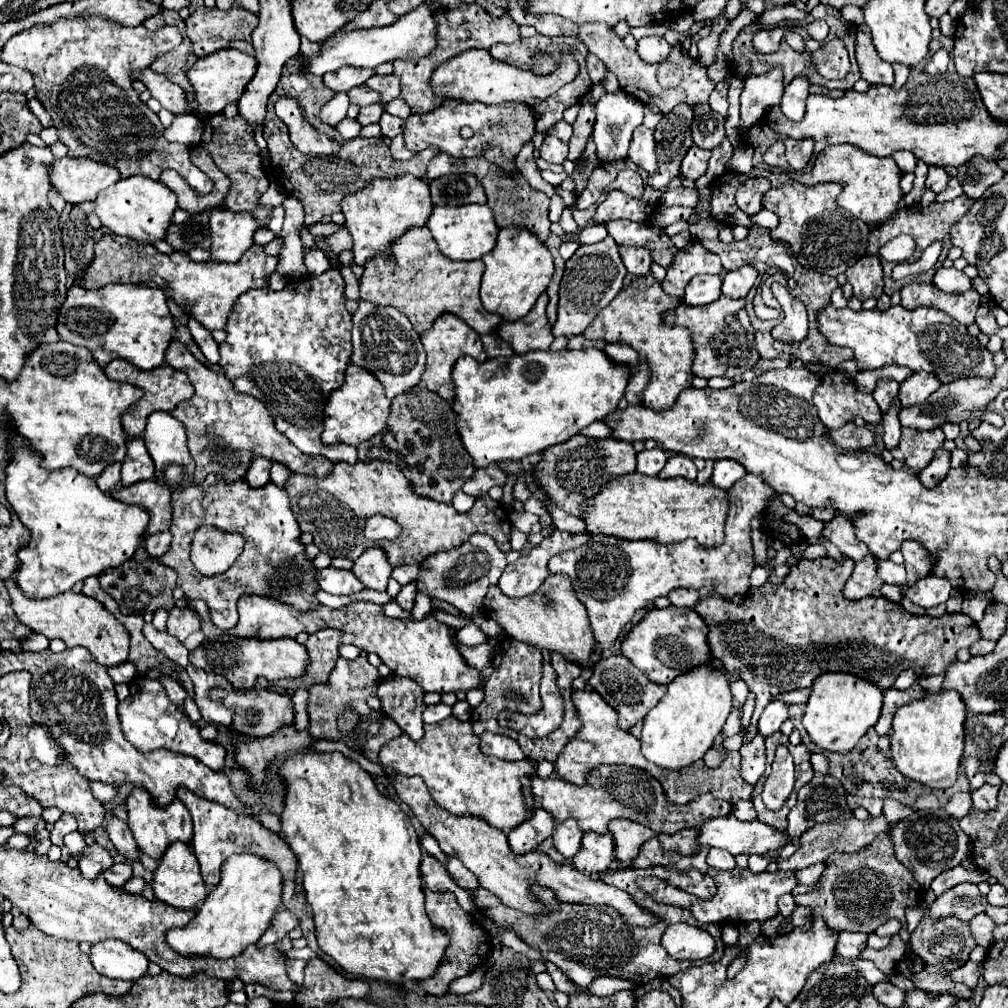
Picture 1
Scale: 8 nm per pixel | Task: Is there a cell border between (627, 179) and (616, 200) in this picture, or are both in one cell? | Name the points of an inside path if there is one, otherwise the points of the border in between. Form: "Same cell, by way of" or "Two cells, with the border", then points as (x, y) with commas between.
Two cells, with the border (608, 191), (617, 189), (622, 190), (623, 192), (630, 194), (631, 196), (639, 197), (642, 196), (642, 193), (644, 192), (645, 182)

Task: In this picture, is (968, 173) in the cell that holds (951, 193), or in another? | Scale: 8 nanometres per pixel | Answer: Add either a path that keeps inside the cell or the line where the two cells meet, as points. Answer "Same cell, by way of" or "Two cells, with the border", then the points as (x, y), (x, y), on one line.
Two cells, with the border (958, 167), (958, 179), (960, 180), (964, 193)

